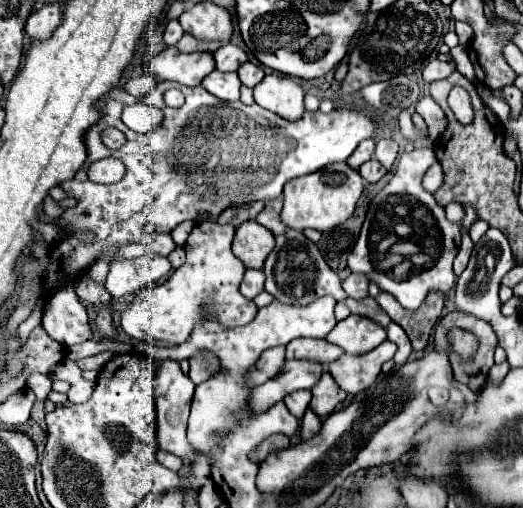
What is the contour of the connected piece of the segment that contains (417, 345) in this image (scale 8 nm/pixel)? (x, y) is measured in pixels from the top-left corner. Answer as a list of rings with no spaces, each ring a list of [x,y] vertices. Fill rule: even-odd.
[[[381,291],[375,301],[391,317],[391,321],[405,329],[415,351],[423,351],[427,347],[429,335],[443,309],[443,295],[439,295],[439,291],[431,291],[419,311],[407,311],[405,307],[401,307],[399,301],[395,301],[393,295],[387,295],[385,291]]]

